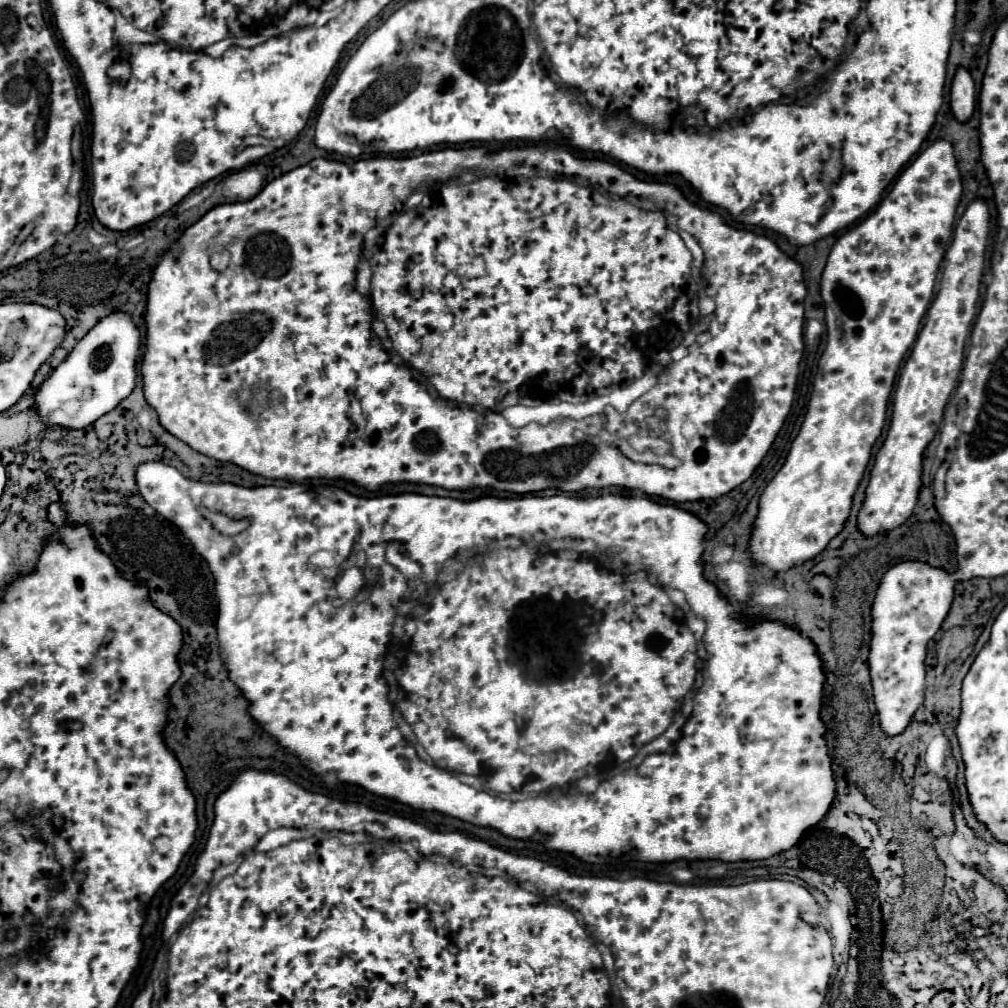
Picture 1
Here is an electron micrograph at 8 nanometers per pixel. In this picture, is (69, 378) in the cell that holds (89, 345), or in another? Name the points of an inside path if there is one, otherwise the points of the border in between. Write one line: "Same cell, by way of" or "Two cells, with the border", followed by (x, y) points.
Same cell, by way of (79, 362)

